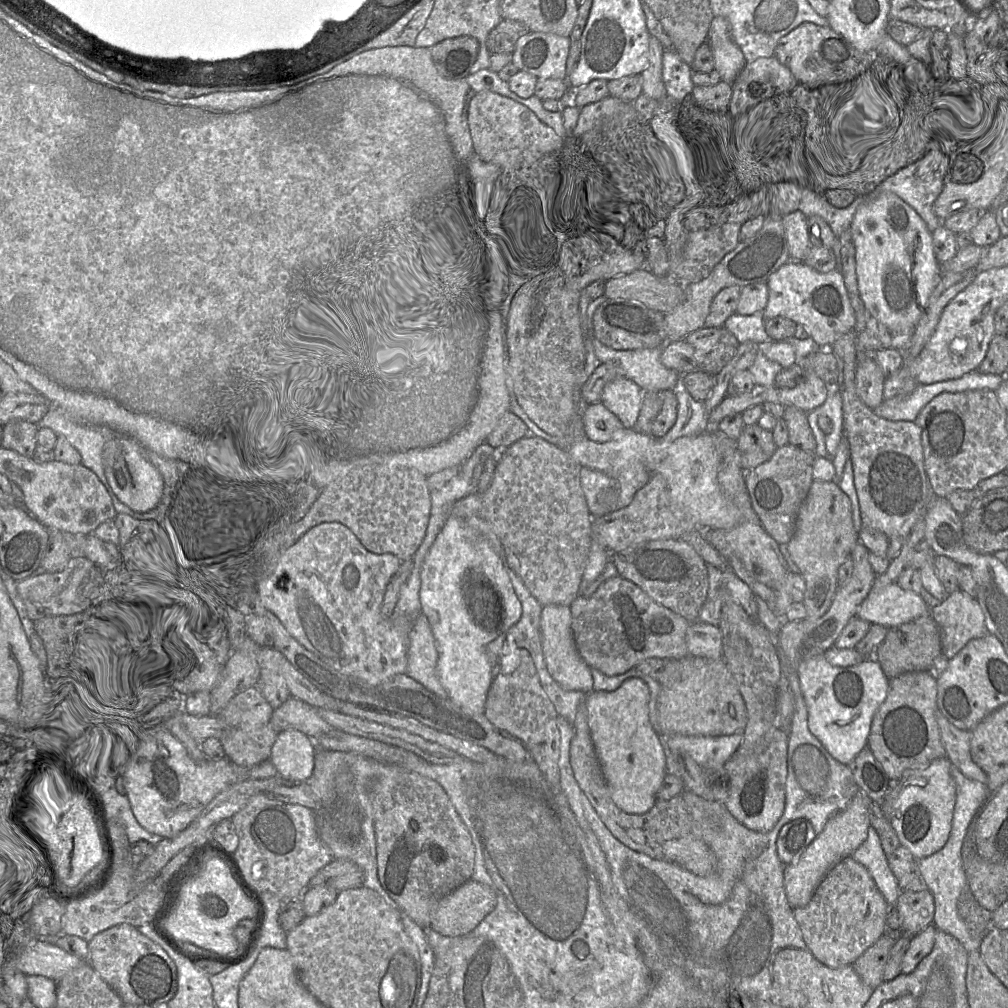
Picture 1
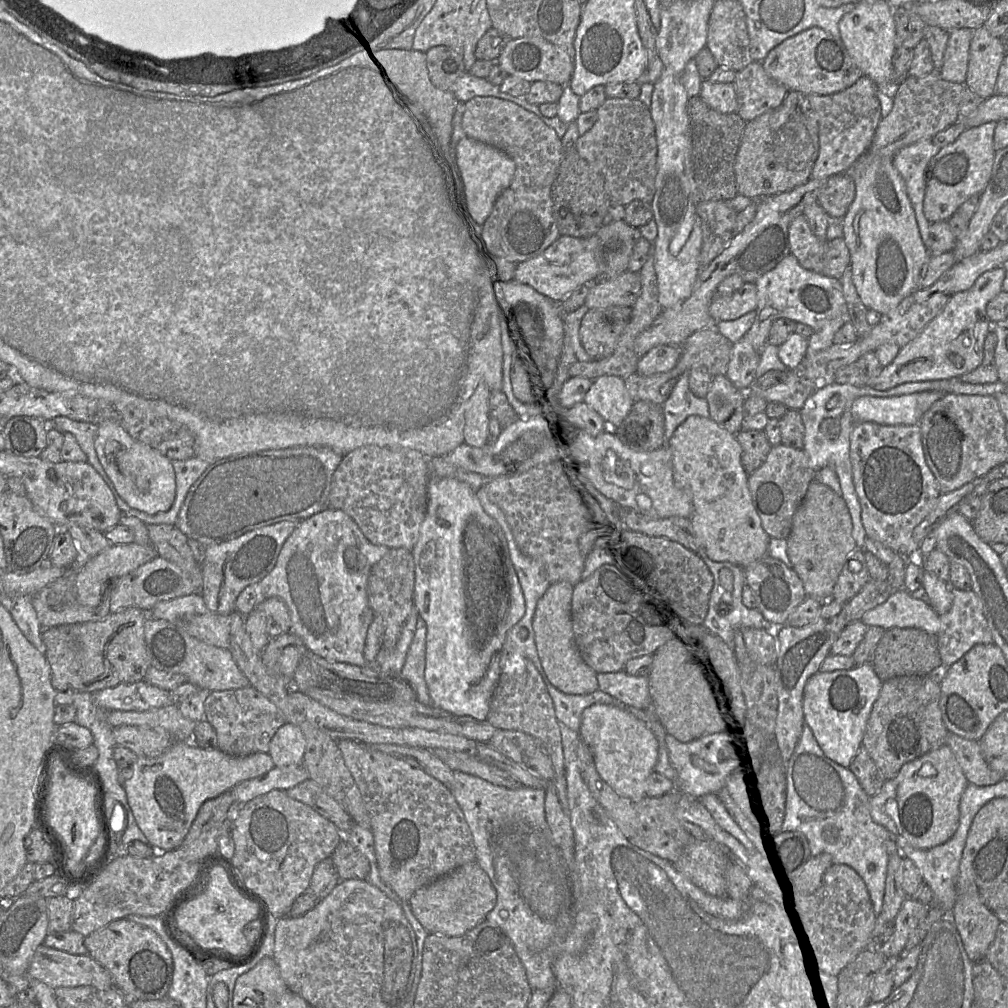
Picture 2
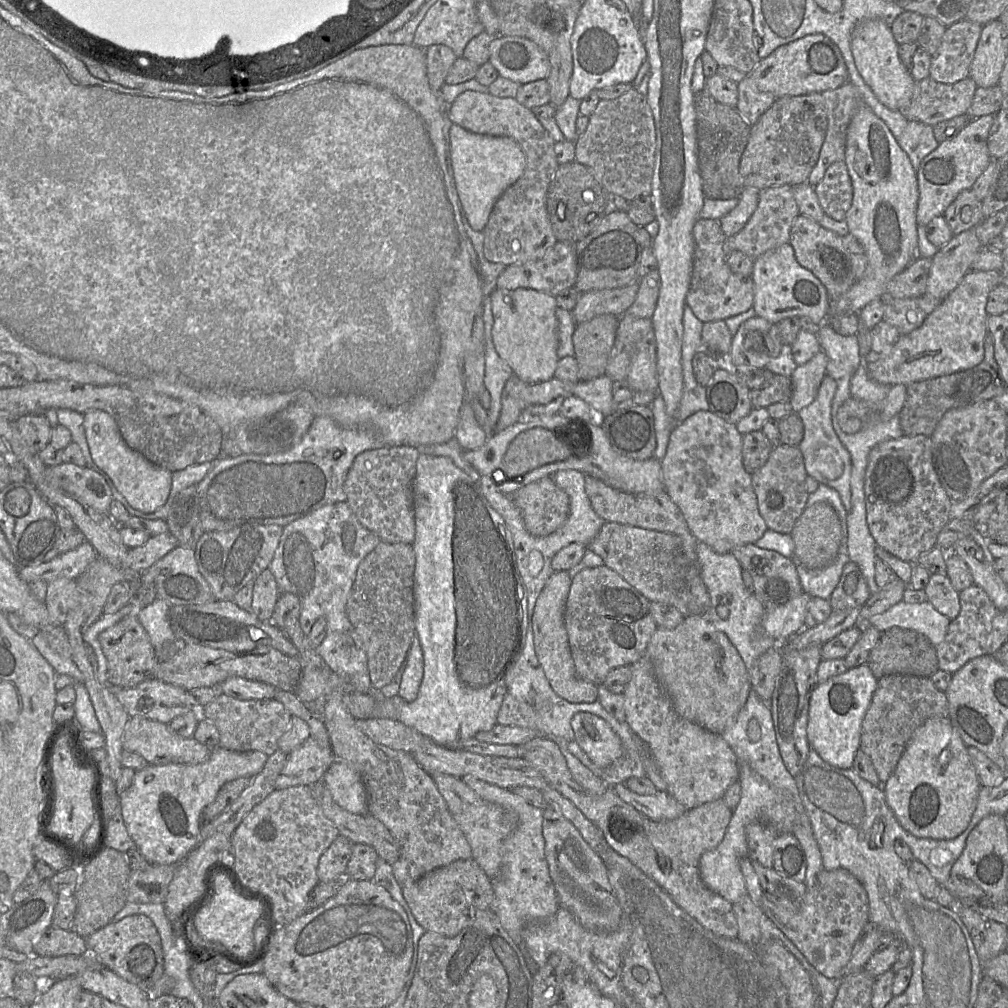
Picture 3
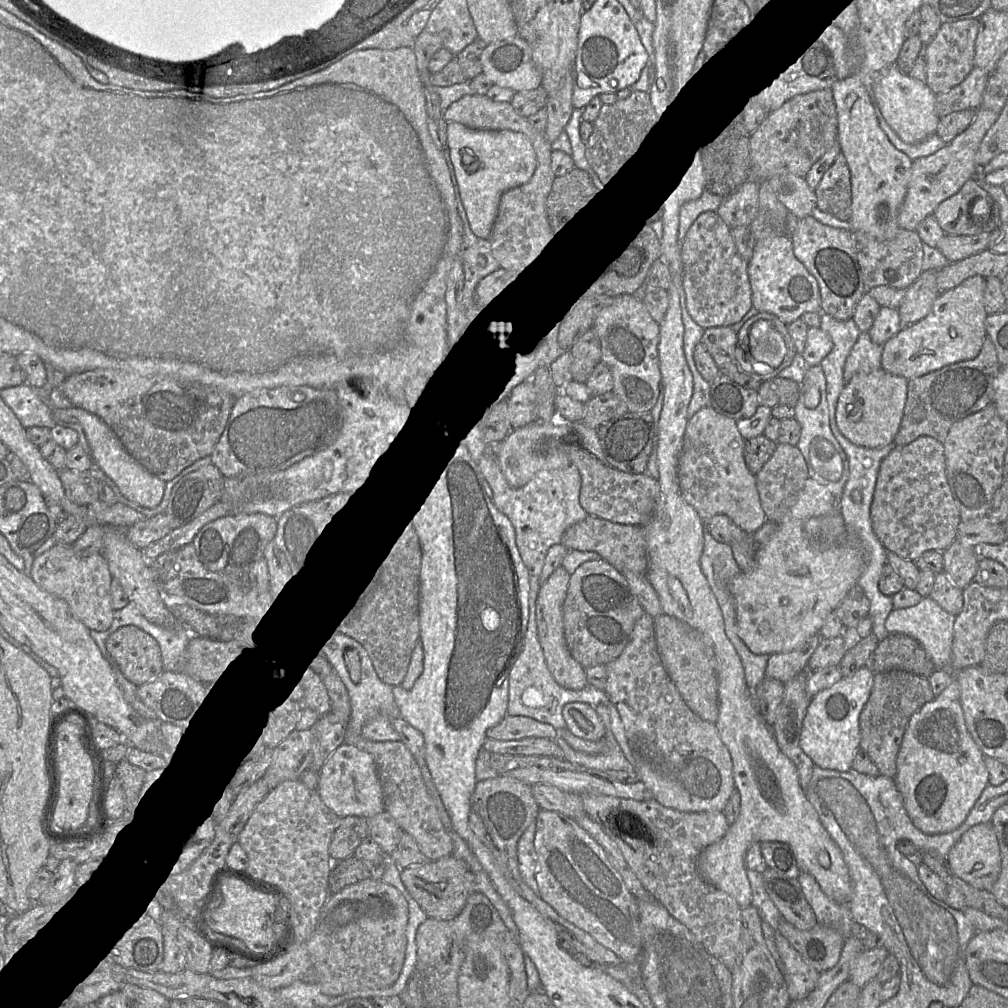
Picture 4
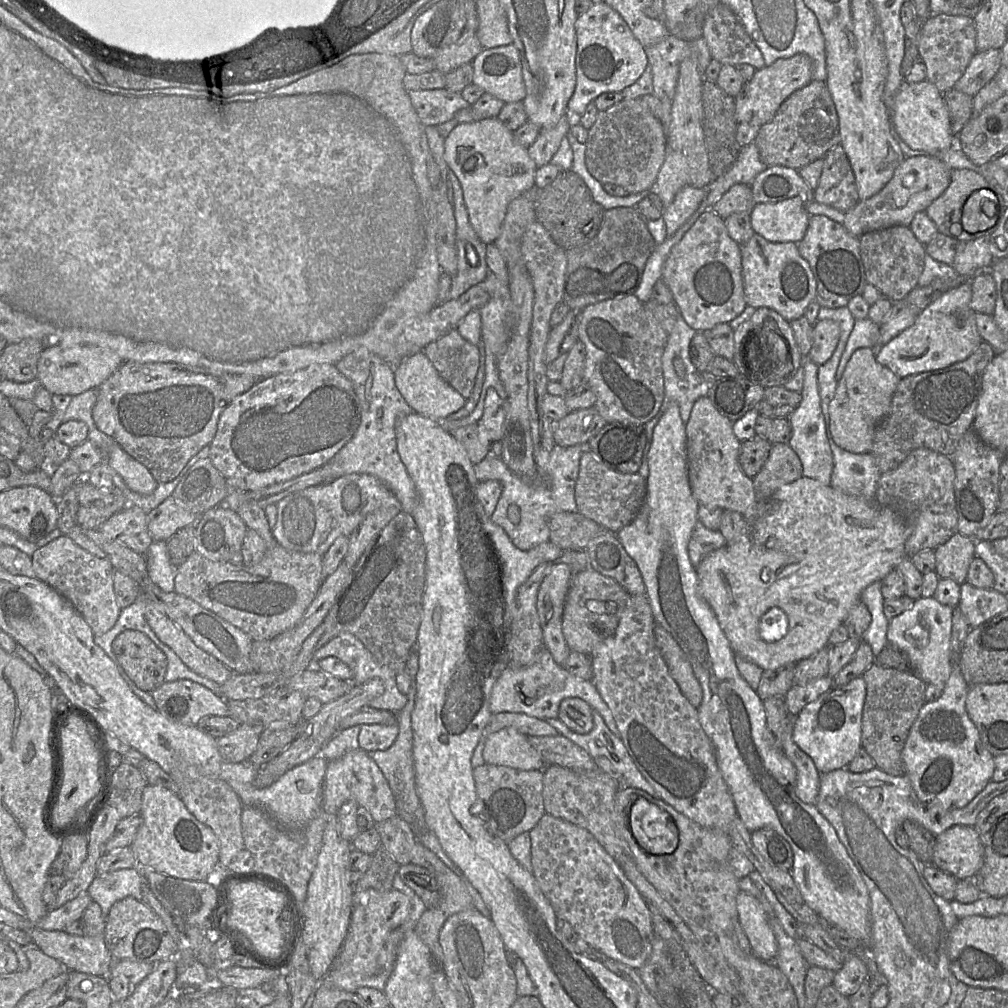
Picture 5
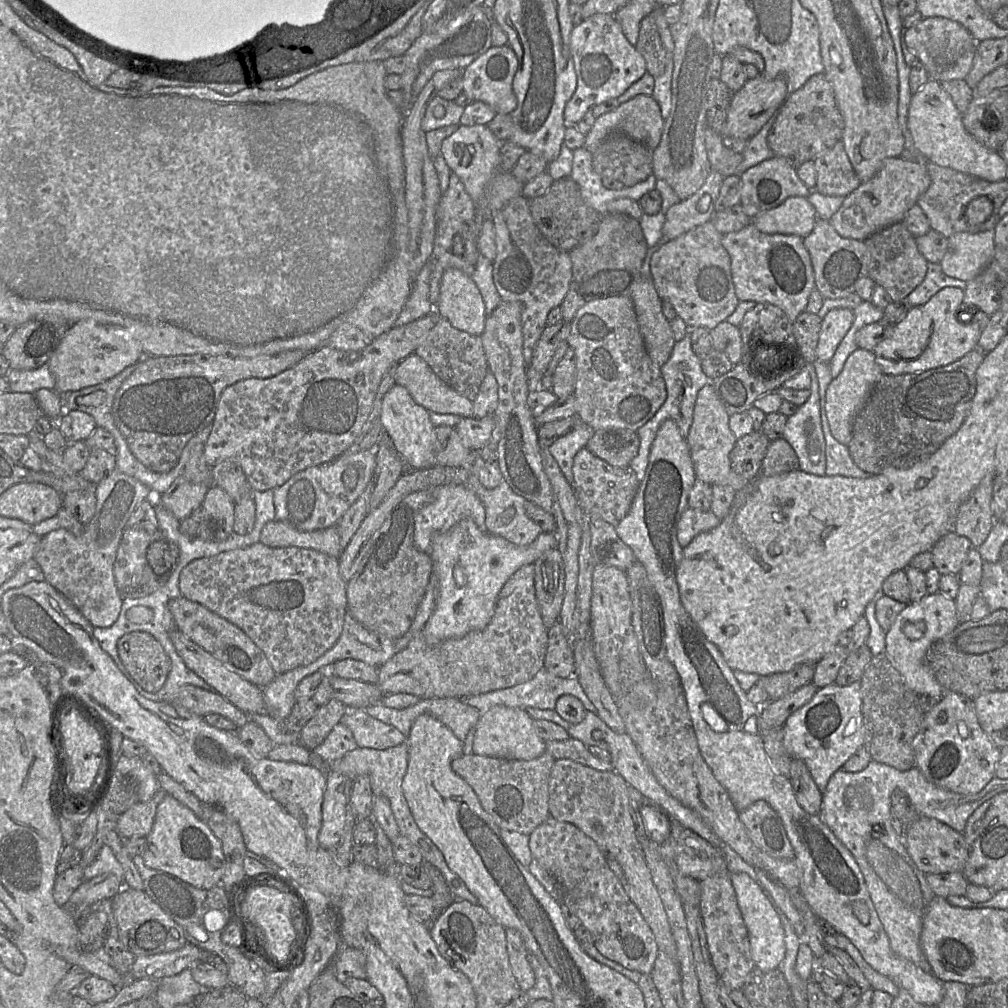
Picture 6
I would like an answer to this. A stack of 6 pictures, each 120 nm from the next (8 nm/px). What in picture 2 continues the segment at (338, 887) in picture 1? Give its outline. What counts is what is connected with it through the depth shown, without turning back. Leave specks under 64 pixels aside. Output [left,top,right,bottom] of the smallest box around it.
[331,840,370,880]

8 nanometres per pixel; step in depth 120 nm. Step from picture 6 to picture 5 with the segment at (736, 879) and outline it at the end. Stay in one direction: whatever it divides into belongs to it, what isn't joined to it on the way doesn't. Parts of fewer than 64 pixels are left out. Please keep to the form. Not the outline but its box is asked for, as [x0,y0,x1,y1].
[736,890,778,963]

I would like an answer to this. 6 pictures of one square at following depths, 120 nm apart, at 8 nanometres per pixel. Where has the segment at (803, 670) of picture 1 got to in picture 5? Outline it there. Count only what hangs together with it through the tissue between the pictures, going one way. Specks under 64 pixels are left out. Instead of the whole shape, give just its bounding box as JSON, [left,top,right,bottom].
[793,676,866,774]

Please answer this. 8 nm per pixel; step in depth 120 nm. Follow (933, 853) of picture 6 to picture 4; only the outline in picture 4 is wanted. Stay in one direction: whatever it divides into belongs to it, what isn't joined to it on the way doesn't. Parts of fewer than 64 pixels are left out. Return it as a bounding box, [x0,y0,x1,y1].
[946,822,1001,891]

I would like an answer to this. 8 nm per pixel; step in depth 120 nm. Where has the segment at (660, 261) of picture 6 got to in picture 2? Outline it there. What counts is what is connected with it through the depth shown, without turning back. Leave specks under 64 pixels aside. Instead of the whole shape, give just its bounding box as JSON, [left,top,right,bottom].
[709,283,757,322]

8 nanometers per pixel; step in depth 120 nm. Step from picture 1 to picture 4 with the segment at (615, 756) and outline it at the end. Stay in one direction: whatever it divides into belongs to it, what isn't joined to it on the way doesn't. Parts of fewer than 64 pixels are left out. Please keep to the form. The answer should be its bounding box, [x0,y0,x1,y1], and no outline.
[562,703,605,741]

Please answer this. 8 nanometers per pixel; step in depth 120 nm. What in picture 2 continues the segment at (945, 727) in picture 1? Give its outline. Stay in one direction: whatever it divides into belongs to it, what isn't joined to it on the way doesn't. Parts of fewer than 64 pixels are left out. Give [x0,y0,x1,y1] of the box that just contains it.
[946,732,1003,786]

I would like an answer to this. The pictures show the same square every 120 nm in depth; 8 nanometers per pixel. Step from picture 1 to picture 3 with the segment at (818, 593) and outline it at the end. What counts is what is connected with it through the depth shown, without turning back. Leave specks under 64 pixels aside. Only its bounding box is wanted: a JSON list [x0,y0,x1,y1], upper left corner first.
[791,502,845,569]

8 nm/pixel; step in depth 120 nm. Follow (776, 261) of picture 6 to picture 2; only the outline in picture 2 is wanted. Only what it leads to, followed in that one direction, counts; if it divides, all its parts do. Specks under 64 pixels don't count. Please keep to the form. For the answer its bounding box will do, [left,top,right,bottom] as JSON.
[743,254,849,354]

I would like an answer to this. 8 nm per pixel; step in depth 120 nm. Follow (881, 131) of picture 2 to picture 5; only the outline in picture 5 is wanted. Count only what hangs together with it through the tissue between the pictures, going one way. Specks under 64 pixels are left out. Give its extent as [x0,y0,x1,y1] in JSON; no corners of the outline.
[953,49,1000,97]

